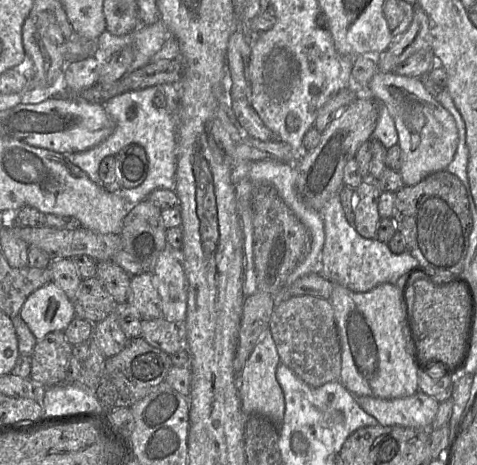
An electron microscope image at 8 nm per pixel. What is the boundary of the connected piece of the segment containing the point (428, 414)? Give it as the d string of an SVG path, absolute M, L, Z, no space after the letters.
M418 391L395 399L355 396L356 402L382 426L430 428L438 412L440 402Z

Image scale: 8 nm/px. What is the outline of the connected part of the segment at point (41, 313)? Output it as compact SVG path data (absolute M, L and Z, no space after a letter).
M52 281L29 295L19 316L37 341L50 332L64 332L76 317L73 301Z

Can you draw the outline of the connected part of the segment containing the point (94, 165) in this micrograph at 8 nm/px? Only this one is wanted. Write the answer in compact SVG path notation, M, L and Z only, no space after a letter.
M158 86L130 91L111 98L104 103L105 109L115 122L113 133L97 146L83 152L67 153L64 156L79 167L97 185L101 185L99 167L107 156L115 156L124 147L138 144L145 149L148 158L148 173L142 184L135 188L121 188L119 195L129 205L135 205L147 198L157 189L175 189L176 156L177 156L177 118L166 108L154 104L153 96Z

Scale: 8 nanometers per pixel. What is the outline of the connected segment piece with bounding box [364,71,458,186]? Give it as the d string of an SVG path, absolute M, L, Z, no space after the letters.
M376 71L364 89L384 104L393 118L401 149L399 173L406 186L413 186L432 173L445 170L457 148L457 128L450 113L422 84L422 79Z

